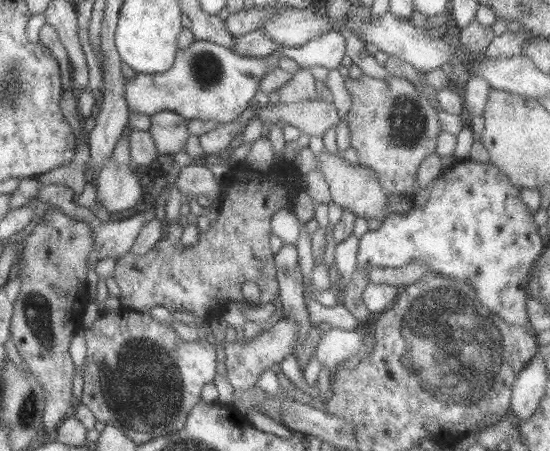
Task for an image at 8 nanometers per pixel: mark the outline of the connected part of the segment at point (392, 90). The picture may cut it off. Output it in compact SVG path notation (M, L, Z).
M363 74L358 79L347 77L344 85L351 98L348 111L350 147L355 148L358 164L376 172L379 184L387 195L410 192L421 161L436 152L437 139L442 130L436 113L437 107L431 105L412 82L393 75L386 79L375 79Z

